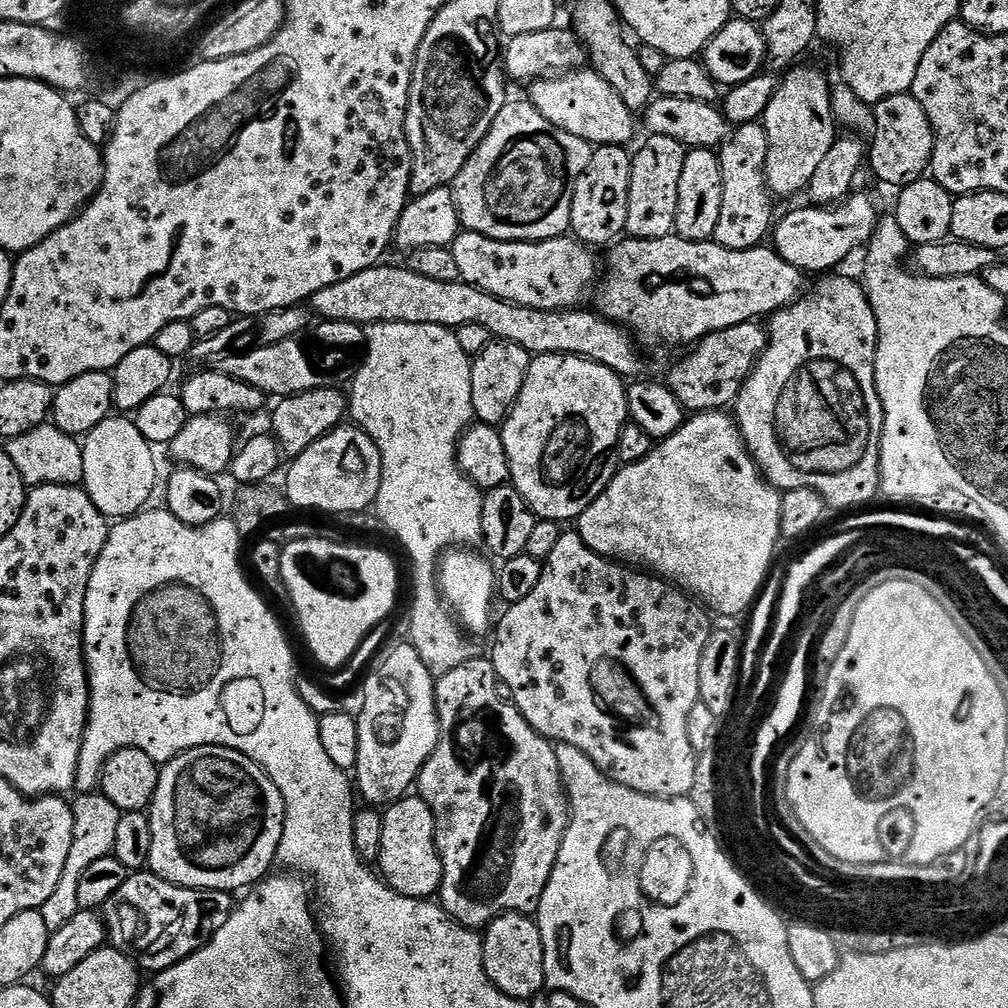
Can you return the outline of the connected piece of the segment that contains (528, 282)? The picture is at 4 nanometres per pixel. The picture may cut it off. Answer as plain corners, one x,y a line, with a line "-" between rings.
461,230
459,234
456,236
456,241
450,246
452,250
452,257
454,258
454,262
458,262
458,274
460,275
460,280
465,284
472,284
476,288
481,288
482,290
486,290
490,294
494,294
498,298
502,298
503,300
509,300
511,304
521,304
522,306
526,306
527,308
537,308
538,310
546,310
547,312
558,312
561,310
572,310
577,307
576,304
580,299
584,296
584,291
587,290
588,287
593,284
597,279
596,276
596,260
591,256
589,245
581,244
579,240
573,238
571,235
565,234
562,236
555,236
553,240
495,240
494,238
490,238
489,236
483,236
482,234
478,234
477,232
470,232
467,230

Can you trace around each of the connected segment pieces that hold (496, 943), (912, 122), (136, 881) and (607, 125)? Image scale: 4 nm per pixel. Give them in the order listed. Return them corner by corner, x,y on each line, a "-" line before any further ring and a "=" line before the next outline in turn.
503,912
487,925
482,939
484,969
488,980
499,992
515,1000
528,1002
545,991
542,934
531,915
523,912
=
905,94
888,97
875,105
872,134
872,148
870,144
866,160
867,163
868,160
872,163
873,174
882,183
889,184
893,190
899,190
915,180
925,179
932,163
936,139
930,126
930,118
926,118
926,110
922,110
922,102
918,102
918,98
=
141,870
129,874
123,886
105,902
102,915
111,947
123,949
145,973
155,974
204,947
233,911
233,893
183,888
150,870
=
575,70
537,79
531,81
529,88
532,89
526,93
527,99
538,110
538,114
546,118
546,122
554,122
554,126
587,140
593,146
631,145
634,113
595,70

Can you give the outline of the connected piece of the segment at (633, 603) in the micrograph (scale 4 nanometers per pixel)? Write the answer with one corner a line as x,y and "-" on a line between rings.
576,530
561,531
550,558
543,561
543,565
542,578
538,578
538,586
534,586
534,591
528,597
522,598
522,602
507,605
503,609
504,617
501,620
499,617
495,625
496,641
492,644
490,659
496,671
497,681
506,689
511,703
515,704
522,718
530,722
530,726
538,735
549,742
574,746
579,752
591,758
594,766
604,771
615,784
621,784
647,796
662,798
688,796
691,787
694,786
698,753
690,744
687,722
690,710
700,702
699,663
707,638
714,629
714,624
708,621
709,613
689,593
677,588
675,584
663,578
657,578
647,571
637,570
635,567
610,560
607,556
599,556
597,552
590,550
590,546
586,546
586,542

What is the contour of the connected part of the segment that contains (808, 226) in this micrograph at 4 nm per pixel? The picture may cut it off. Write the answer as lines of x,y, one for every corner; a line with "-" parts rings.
858,192
831,206
796,208
789,216
784,216
781,220
779,217
770,236
775,252
786,258
790,266
799,268
805,274
828,274
839,269
836,267
855,248
863,249
867,245
872,238
872,231
876,228
876,204
866,193

